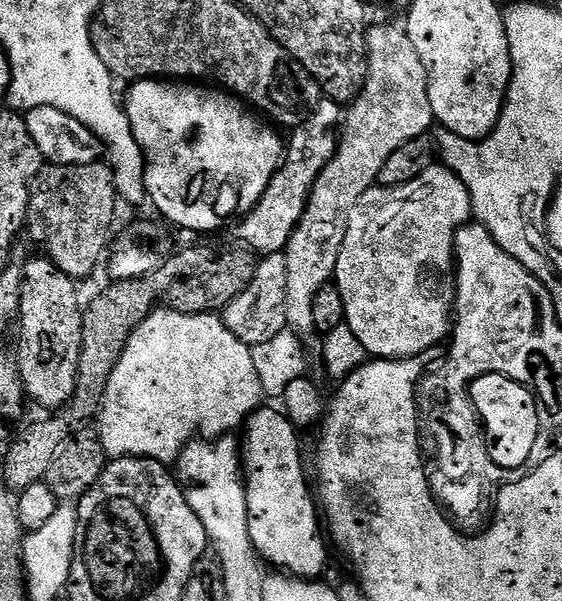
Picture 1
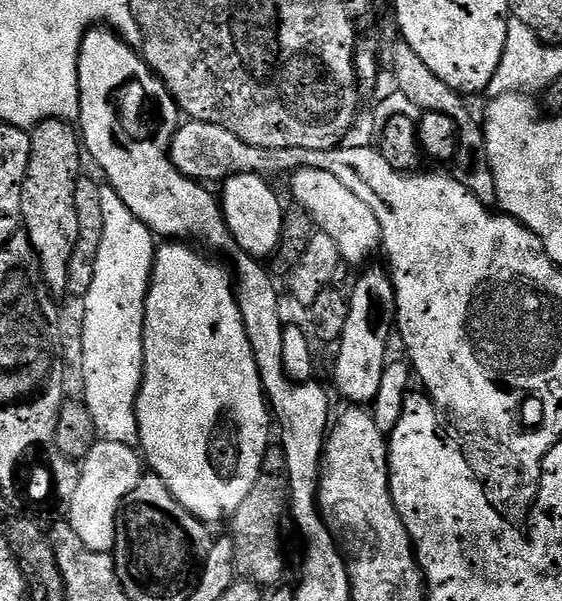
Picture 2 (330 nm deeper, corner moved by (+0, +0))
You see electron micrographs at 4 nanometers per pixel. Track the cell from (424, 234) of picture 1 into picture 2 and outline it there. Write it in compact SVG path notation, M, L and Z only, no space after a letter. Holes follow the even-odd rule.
M298 168L291 173L292 196L297 205L305 208L310 214L313 225L319 231L324 232L330 238L334 238L334 246L338 246L338 254L345 265L367 265L375 252L381 251L380 227L378 218L374 218L374 210L354 194L354 190L346 190L334 174L326 170L314 170L313 168Z

